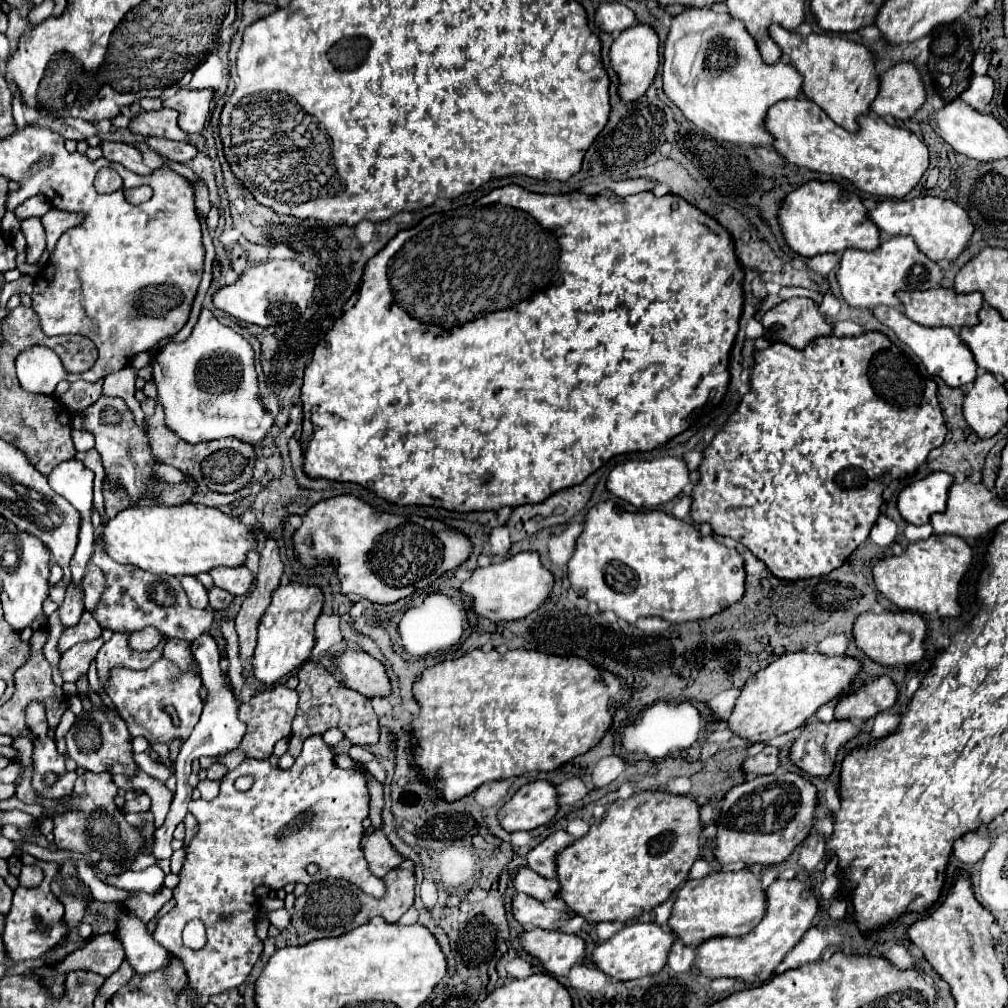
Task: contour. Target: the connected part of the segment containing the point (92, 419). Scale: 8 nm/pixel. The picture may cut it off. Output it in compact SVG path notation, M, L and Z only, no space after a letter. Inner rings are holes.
M101 397L91 407L79 413L83 417L83 431L95 435L95 449L101 455L105 467L105 483L121 485L127 491L131 501L145 499L151 489L159 483L165 483L163 477L157 475L155 465L159 465L157 457L153 457L149 439L145 431L135 423L131 409L125 405L123 399L117 397Z

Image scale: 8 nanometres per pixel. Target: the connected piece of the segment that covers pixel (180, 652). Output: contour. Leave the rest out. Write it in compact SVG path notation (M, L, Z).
M171 639L171 641L169 641L169 645L165 647L163 657L169 657L171 661L177 661L177 663L181 665L181 669L189 669L189 665L193 665L193 657L191 657L191 643Z

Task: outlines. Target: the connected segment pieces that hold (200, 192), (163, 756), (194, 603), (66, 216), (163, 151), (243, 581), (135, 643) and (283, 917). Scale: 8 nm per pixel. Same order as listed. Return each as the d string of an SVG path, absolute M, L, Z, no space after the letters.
M199 181L199 183L197 183L197 185L193 185L193 187L195 187L195 205L197 205L197 209L199 209L199 211L203 211L203 215L207 215L207 213L209 213L209 209L211 209L207 187L205 187L205 183L203 183L203 181Z
M155 743L150 746L150 749L157 752L160 758L160 762L170 767L175 772L175 764L170 761L168 746L163 743Z
M183 577L183 579L181 579L181 587L185 589L185 593L187 593L187 599L189 599L191 607L207 609L207 605L209 605L207 589L205 589L199 581L195 581L195 577Z
M51 209L49 213L45 213L45 217L41 217L43 225L45 225L45 233L47 233L47 249L49 253L53 251L57 239L71 227L81 225L85 219L83 213L65 213L59 209Z
M149 137L147 145L153 147L159 155L165 155L167 159L177 161L177 163L185 163L185 161L193 159L197 153L193 145L189 145L185 141L171 141L165 137Z
M245 565L239 567L221 567L221 569L211 569L209 571L213 583L225 591L229 591L231 595L247 595L255 575L253 571L249 571Z
M145 627L137 633L129 635L129 647L135 651L149 651L157 647L157 641L161 641L161 633L157 633L157 629L153 627Z
M283 907L283 909L277 909L277 911L269 911L269 913L261 909L261 913L263 913L263 917L267 917L269 923L275 925L277 929L285 929L285 927L289 925L289 921L291 921L291 917L289 917L289 913L287 913L285 907Z

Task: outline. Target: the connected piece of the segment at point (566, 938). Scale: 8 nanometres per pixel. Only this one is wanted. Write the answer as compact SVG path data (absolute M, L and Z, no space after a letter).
M535 927L531 931L523 931L519 935L519 943L531 957L539 959L551 975L567 975L569 969L583 963L585 957L585 941L577 935L559 931Z

